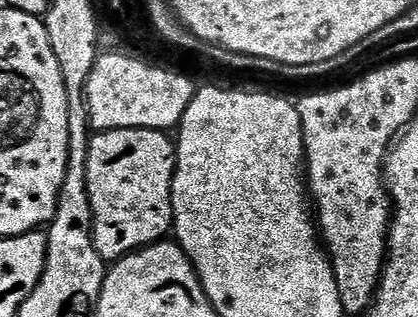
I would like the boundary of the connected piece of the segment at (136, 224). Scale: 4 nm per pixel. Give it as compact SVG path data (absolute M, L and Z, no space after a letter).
M109 129L92 136L87 167L91 237L104 262L117 262L172 232L175 212L171 188L177 145L167 137L158 129Z

